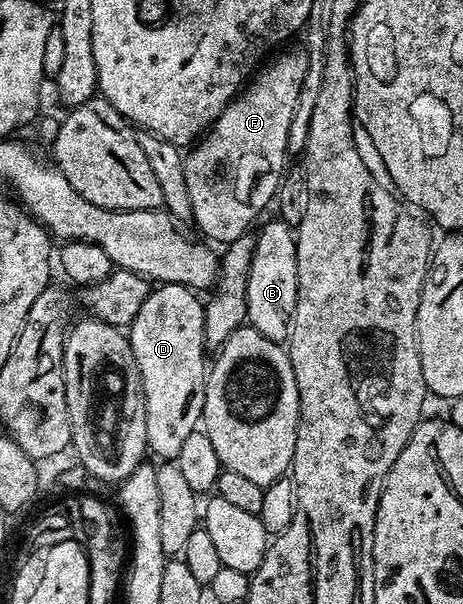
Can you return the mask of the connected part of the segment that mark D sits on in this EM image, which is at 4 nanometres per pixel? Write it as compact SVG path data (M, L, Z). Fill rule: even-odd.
M165 282L156 285L151 293L147 295L145 304L141 304L141 312L137 312L137 316L129 323L129 341L131 351L139 365L141 372L141 384L145 392L145 428L147 429L147 445L152 455L156 454L156 459L173 460L177 456L177 452L181 452L181 444L189 436L189 432L193 432L199 425L203 416L203 408L207 404L207 371L209 369L208 359L203 359L203 350L205 351L205 343L203 341L203 308L204 303L199 302L200 295L196 291L191 290L188 286L181 284L173 284Z

